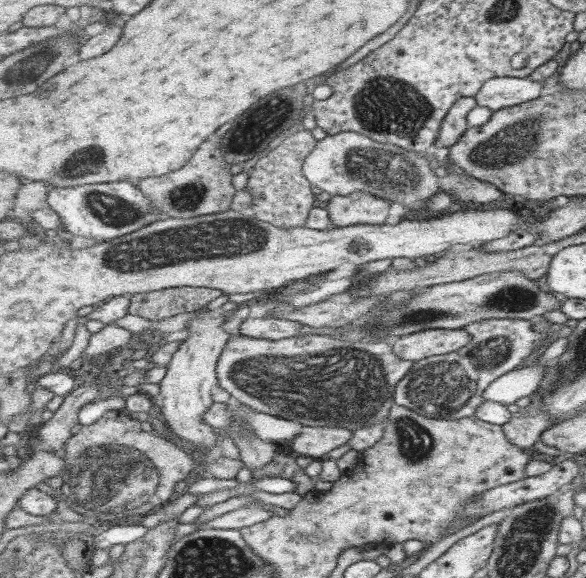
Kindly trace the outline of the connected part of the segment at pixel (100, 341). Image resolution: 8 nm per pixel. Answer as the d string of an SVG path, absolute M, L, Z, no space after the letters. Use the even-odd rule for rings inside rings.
M108 324L101 333L92 335L81 359L90 359L93 361L96 355L112 353L121 348L129 350L137 343L137 338L132 331L128 331L128 329L120 327L120 325Z

